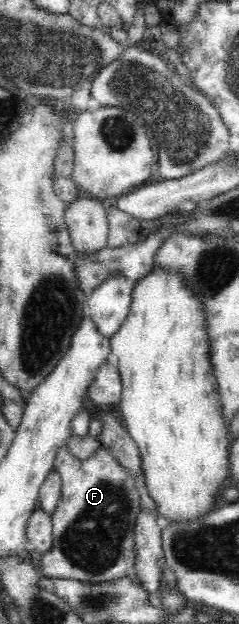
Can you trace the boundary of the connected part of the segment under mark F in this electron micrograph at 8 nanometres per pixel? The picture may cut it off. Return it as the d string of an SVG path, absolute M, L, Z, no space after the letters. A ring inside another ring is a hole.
M100 445L86 460L78 460L68 452L66 446L60 446L56 453L56 469L61 475L62 489L60 502L51 516L54 543L46 553L38 559L42 577L52 579L76 579L82 582L102 583L129 577L140 586L140 578L136 574L134 559L135 523L141 513L141 498L136 488L134 475L129 469L122 467L106 447Z

